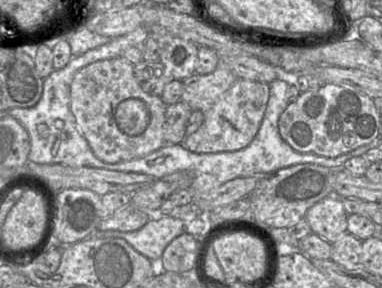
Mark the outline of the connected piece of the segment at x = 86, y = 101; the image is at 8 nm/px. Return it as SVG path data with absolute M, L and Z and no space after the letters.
M122 57L97 61L79 69L71 83L71 111L94 155L105 163L130 161L166 145L167 105L141 88L133 67Z

